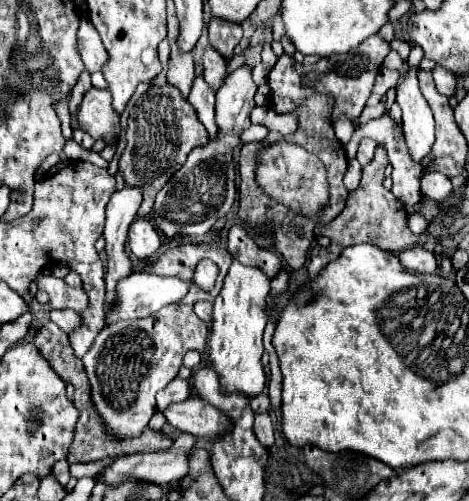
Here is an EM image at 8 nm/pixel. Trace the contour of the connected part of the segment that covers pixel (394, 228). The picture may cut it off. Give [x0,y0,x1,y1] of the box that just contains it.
[307,146,419,278]

